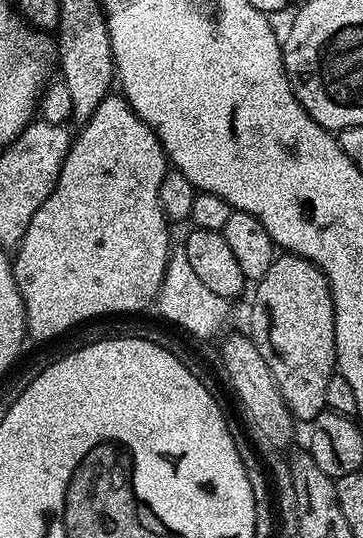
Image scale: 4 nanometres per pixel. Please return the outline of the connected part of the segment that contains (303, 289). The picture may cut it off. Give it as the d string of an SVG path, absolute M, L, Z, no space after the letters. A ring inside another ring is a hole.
M286 252L274 256L271 267L267 267L267 275L256 282L254 289L257 290L253 293L253 306L249 309L248 336L253 338L259 355L267 359L267 367L271 367L271 375L275 375L275 383L279 387L279 395L283 395L294 418L298 422L311 423L320 413L326 412L327 379L331 379L337 369L333 296L327 279L313 261Z

